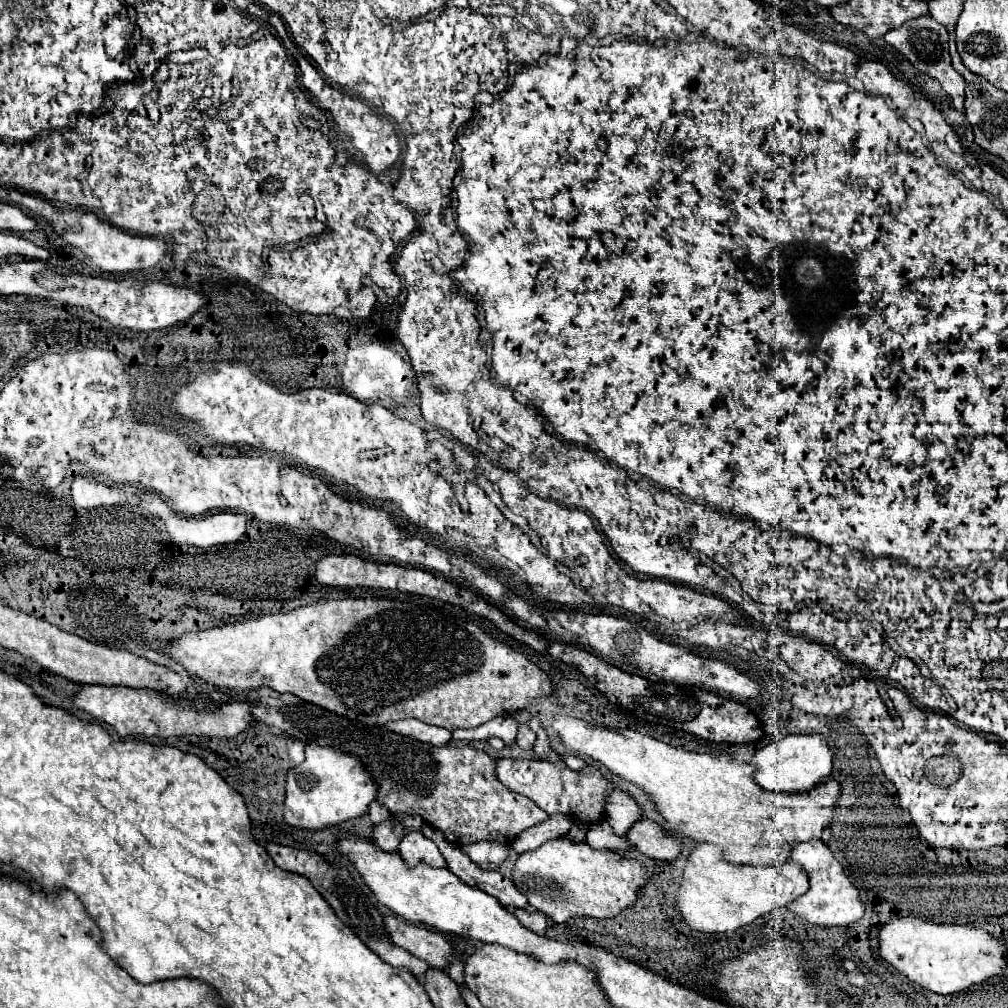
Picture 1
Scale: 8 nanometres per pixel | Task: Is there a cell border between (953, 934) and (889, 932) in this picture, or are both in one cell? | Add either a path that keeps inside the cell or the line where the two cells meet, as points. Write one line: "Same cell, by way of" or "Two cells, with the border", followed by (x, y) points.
Same cell, by way of (921, 935)

